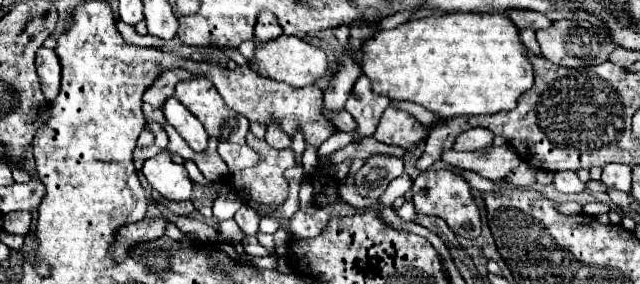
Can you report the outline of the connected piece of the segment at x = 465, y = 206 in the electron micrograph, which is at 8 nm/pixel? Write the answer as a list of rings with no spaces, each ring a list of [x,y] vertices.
[[[440,169],[440,171],[422,171],[412,185],[414,193],[414,207],[422,215],[436,215],[442,217],[448,227],[466,239],[476,239],[480,235],[480,213],[470,195],[470,185],[454,171]]]

